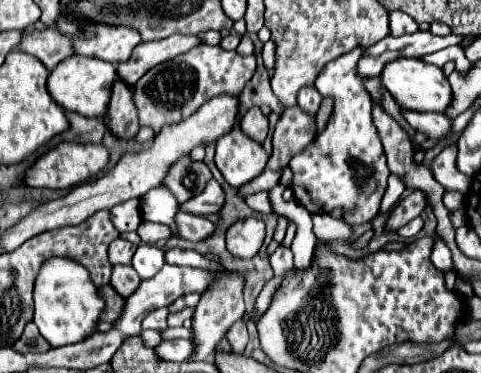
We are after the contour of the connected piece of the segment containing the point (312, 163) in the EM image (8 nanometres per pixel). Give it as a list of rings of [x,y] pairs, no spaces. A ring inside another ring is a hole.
[[[361,48],[351,50],[349,54],[341,54],[341,58],[335,58],[321,70],[315,80],[315,88],[323,96],[333,96],[333,114],[315,142],[289,162],[289,168],[293,172],[289,188],[293,190],[295,200],[313,214],[327,214],[333,208],[343,208],[343,220],[347,224],[369,222],[373,214],[379,212],[379,202],[387,188],[389,176],[383,144],[371,120],[373,98],[369,96],[369,92],[365,92],[361,78],[355,74],[361,54]]]

